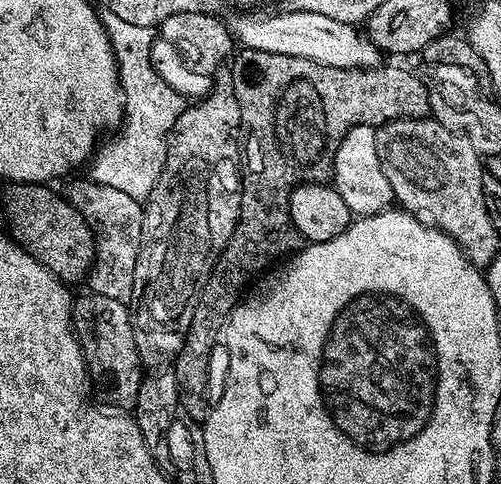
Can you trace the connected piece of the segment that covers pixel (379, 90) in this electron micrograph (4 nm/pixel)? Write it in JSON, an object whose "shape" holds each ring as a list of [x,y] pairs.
{"shape":[[[239,48],[233,54],[228,68],[236,91],[236,103],[240,103],[244,130],[242,202],[238,212],[238,226],[234,229],[232,239],[224,247],[220,259],[202,287],[206,293],[206,305],[202,305],[198,321],[192,321],[188,327],[182,349],[172,362],[172,372],[178,384],[178,404],[181,412],[186,412],[185,416],[191,422],[205,422],[206,416],[210,414],[212,397],[206,394],[210,389],[210,360],[214,357],[214,348],[217,345],[219,348],[230,312],[242,300],[251,282],[263,271],[269,270],[279,260],[277,257],[281,253],[290,255],[303,248],[304,238],[290,224],[291,191],[298,185],[320,185],[333,178],[334,156],[344,135],[352,127],[377,127],[387,121],[399,121],[405,117],[426,119],[431,116],[430,96],[425,80],[421,76],[417,77],[410,69],[385,65],[372,69],[341,69],[312,63],[312,59],[300,59],[296,55],[276,55],[272,51]]]}

